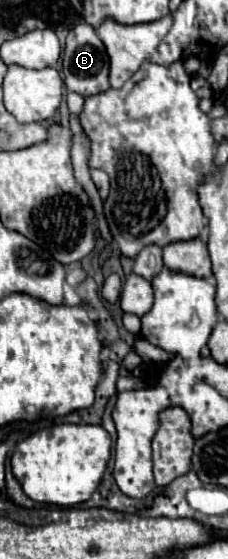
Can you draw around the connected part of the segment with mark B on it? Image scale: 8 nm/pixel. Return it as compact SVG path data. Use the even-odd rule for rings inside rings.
M80 23L68 33L64 57L62 57L62 73L64 73L64 83L66 83L68 91L80 93L82 97L98 95L98 93L110 89L106 49L104 49L104 43L100 41L100 37L96 35L96 31L88 23Z

